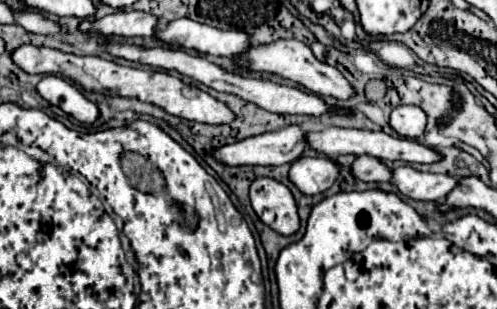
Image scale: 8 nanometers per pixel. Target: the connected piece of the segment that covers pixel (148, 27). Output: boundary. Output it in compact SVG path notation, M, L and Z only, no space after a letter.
M121 10L121 12L109 14L101 20L95 20L95 22L91 22L91 20L81 22L83 32L87 32L89 28L95 28L103 36L117 34L117 36L125 36L125 38L153 36L157 32L157 26L159 26L159 18L153 14L141 12L141 10Z

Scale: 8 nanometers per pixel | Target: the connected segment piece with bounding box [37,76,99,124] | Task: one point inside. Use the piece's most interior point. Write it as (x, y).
(54, 89)

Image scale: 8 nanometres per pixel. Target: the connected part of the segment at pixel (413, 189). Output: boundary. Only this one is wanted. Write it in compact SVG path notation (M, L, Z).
M411 166L395 168L393 180L397 188L413 200L441 200L459 184L459 178L455 176L421 172Z

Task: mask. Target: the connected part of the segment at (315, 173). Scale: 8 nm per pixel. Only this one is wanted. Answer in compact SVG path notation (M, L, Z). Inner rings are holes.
M299 158L289 170L291 182L307 196L321 194L339 178L341 166L331 158Z

